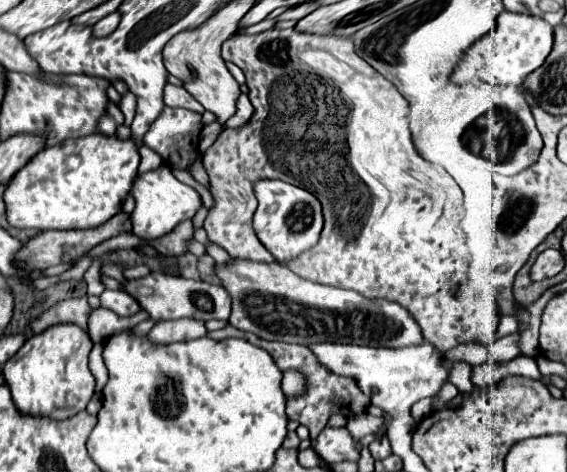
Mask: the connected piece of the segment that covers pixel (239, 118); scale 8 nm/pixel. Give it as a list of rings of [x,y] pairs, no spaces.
[[[242,93],[242,95],[238,97],[238,111],[236,111],[228,121],[226,121],[226,127],[228,127],[228,129],[242,127],[244,123],[250,121],[250,117],[252,117],[252,103],[250,103],[248,95]]]

